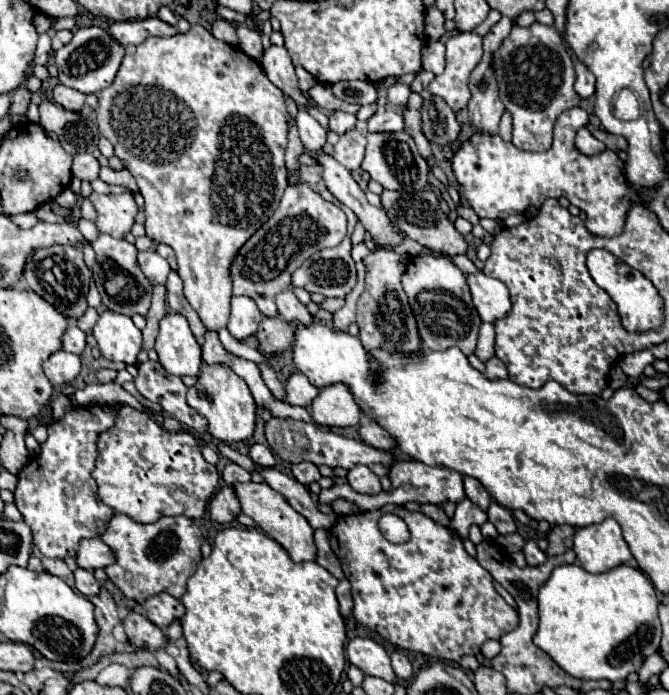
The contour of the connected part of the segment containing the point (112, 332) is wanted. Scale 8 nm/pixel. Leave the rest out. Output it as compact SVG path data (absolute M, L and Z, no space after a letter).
M105 310L93 328L93 336L107 360L133 366L137 364L137 356L143 346L143 334L129 316Z

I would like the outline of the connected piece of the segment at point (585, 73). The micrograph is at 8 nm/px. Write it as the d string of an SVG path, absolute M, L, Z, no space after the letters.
M571 52L571 60L573 60L573 66L575 66L575 74L577 74L577 80L575 80L577 94L581 98L593 96L593 92L595 92L595 76L589 72L589 68L585 68L585 64L581 64L581 60L577 60L577 56L573 56L573 52Z

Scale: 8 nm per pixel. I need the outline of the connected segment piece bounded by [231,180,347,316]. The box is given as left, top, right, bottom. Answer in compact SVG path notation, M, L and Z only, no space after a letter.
M303 180L289 184L275 214L245 242L245 246L239 250L239 256L235 256L231 266L233 294L245 294L253 298L265 316L275 316L275 296L277 292L285 292L285 288L293 288L291 274L311 254L341 244L345 232L347 218L343 210L323 200Z

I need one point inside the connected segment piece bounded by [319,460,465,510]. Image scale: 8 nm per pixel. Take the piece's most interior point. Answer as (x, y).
(411, 481)

